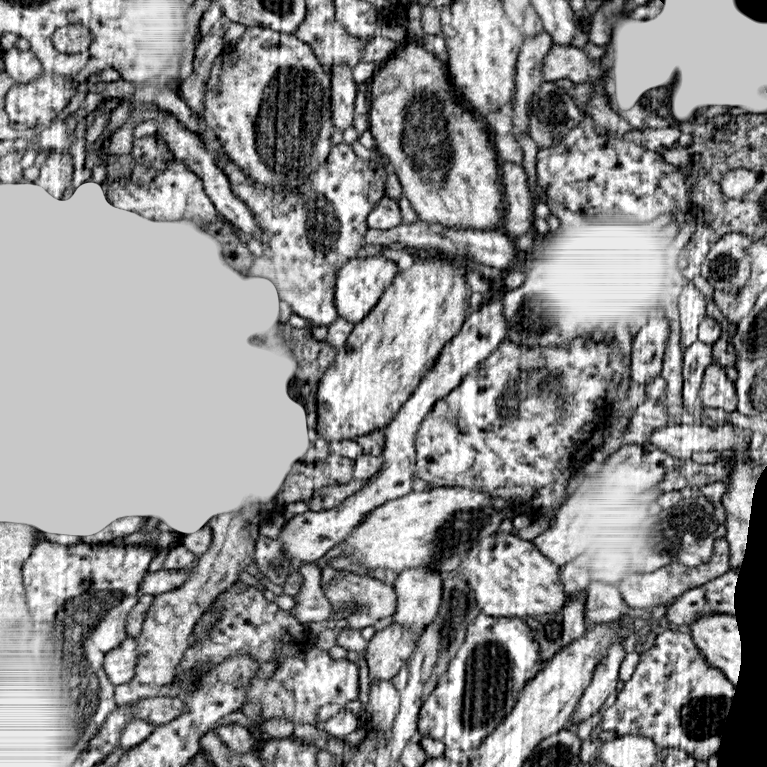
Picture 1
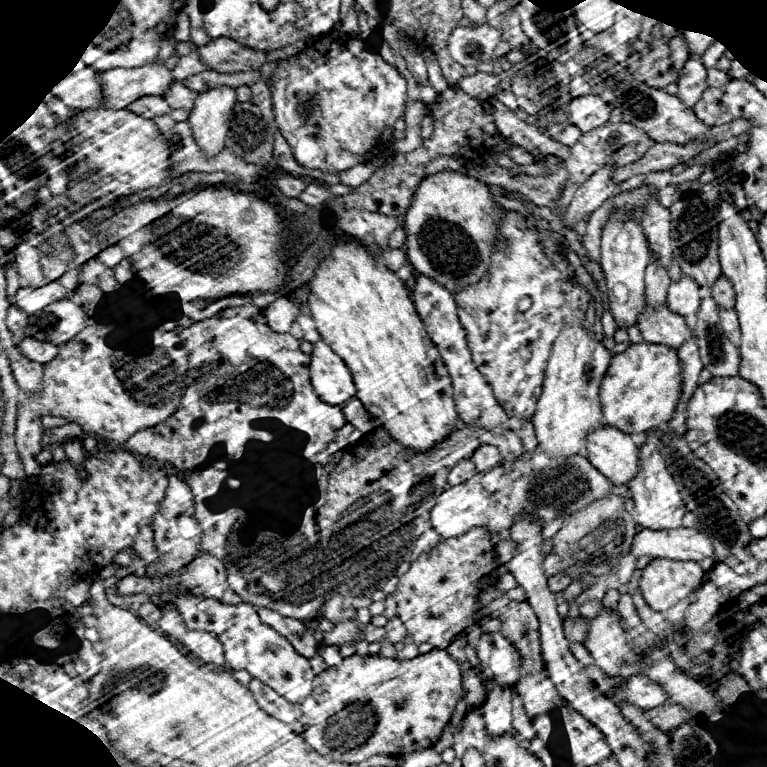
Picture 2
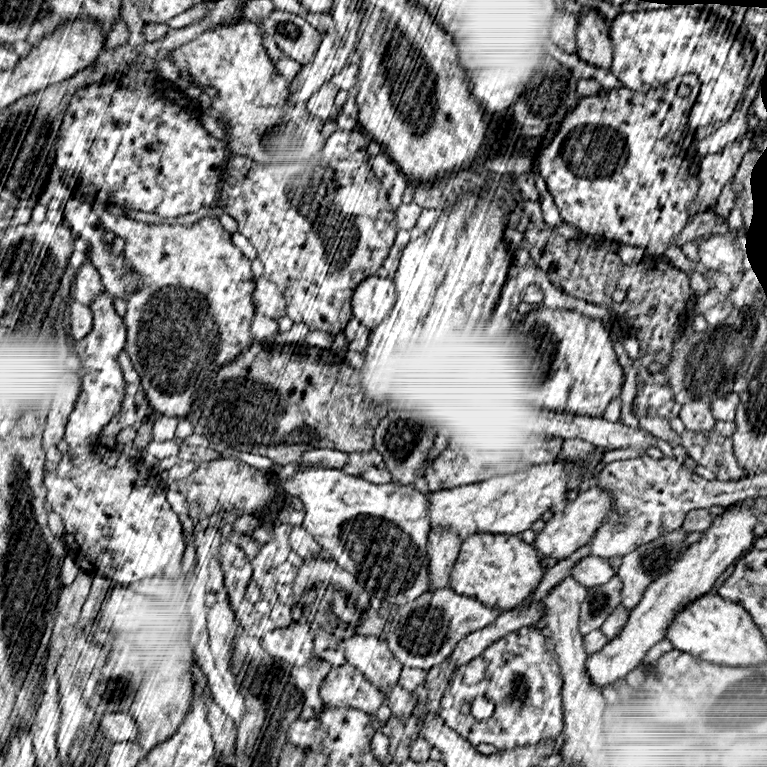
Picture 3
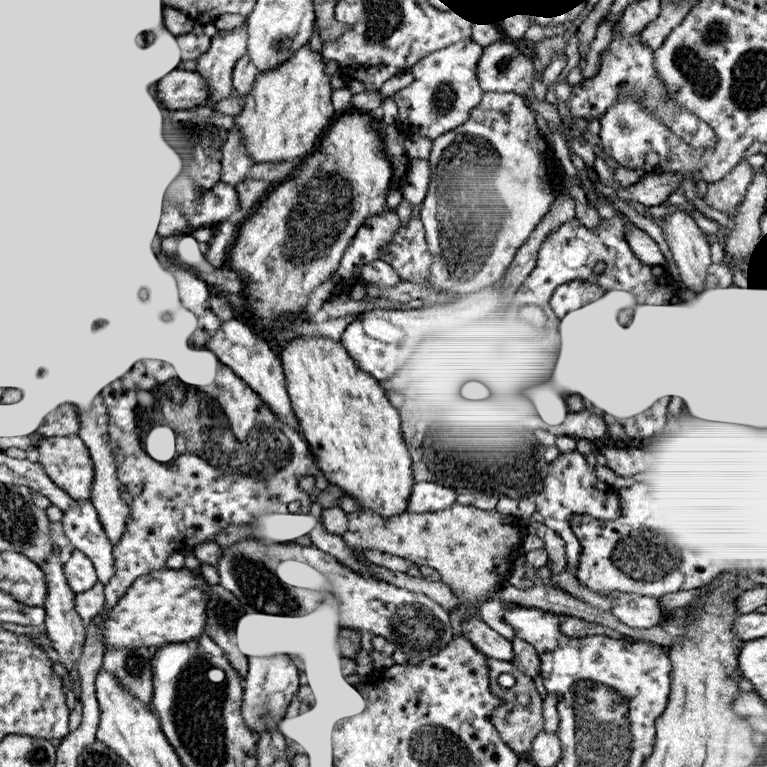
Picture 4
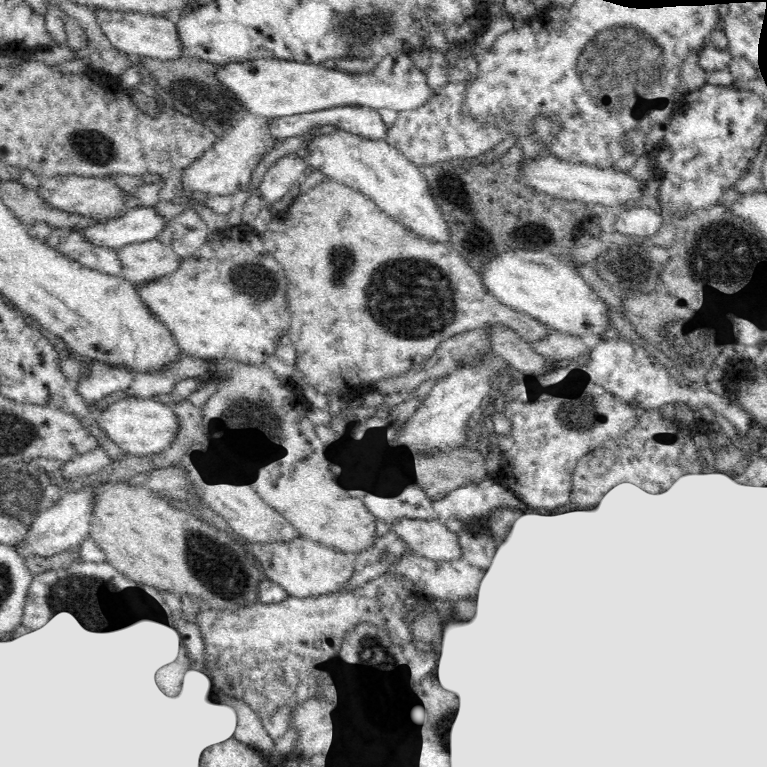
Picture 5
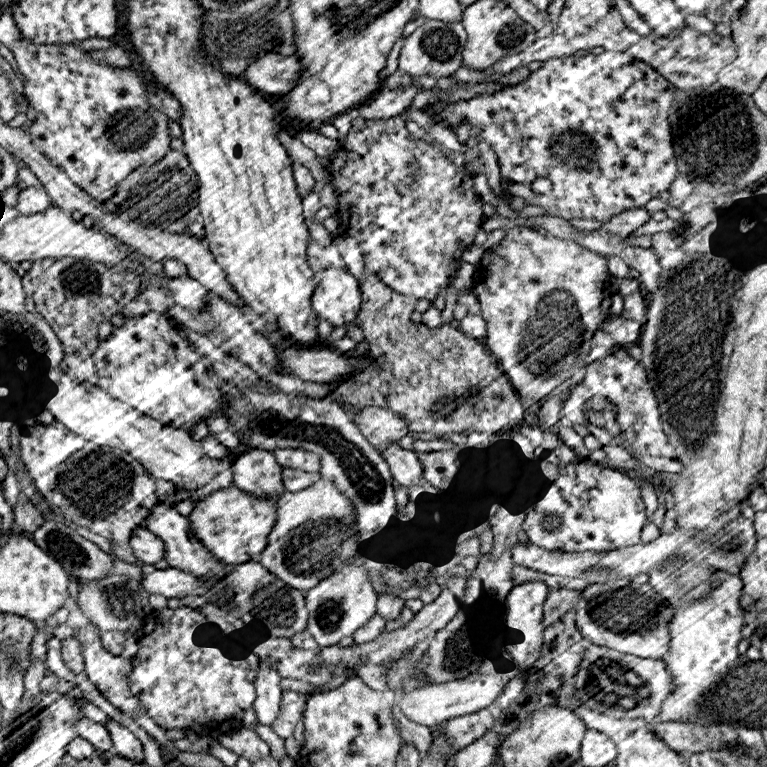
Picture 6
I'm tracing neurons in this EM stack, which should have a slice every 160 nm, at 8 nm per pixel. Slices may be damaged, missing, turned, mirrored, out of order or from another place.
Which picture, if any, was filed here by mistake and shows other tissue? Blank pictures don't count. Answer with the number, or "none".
5

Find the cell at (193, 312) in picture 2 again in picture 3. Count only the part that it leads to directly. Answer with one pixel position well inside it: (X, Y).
(396, 184)

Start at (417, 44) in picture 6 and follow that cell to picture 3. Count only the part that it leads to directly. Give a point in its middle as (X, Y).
(292, 34)

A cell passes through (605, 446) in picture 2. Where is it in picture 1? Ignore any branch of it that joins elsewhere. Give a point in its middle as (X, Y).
(419, 592)

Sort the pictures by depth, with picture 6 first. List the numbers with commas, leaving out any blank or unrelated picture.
6, 3, 2, 1, 4

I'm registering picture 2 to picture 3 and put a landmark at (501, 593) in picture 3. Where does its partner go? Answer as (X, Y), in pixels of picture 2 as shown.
(655, 395)

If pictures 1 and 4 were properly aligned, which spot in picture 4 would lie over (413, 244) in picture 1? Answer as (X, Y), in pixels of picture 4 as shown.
(325, 288)

